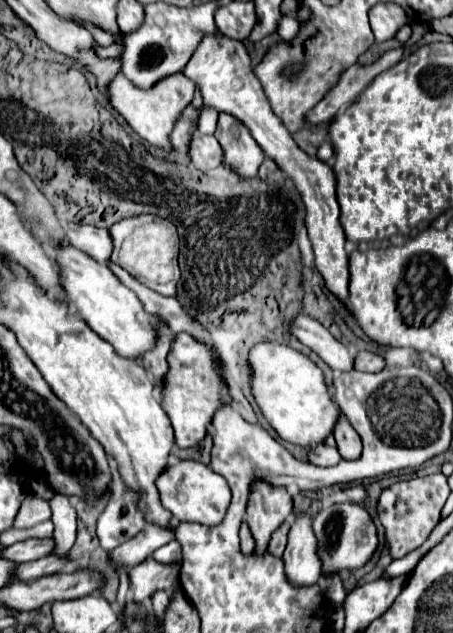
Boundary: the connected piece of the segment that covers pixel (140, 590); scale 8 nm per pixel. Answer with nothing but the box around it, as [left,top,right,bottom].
[130,556,180,602]

